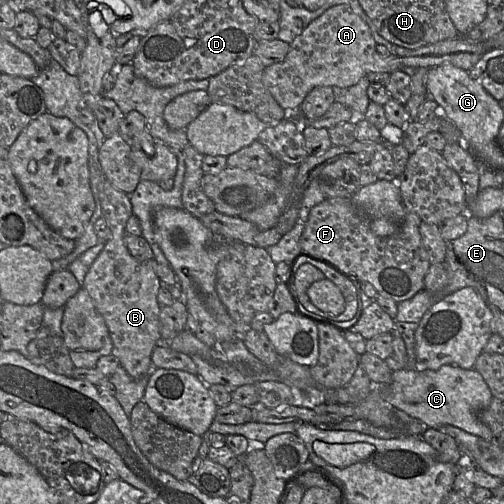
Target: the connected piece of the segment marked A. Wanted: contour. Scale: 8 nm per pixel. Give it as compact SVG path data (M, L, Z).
M340 4L327 9L321 16L313 20L303 32L295 38L290 45L286 57L277 63L265 67L263 72L263 83L279 105L288 112L300 111L300 106L307 94L316 87L350 87L357 84L369 73L392 73L404 67L431 68L442 64L451 64L463 70L469 71L485 53L485 42L473 42L457 36L434 44L416 49L398 47L390 51L389 56L382 56L376 50L376 41L373 38L368 25L358 16L350 5Z

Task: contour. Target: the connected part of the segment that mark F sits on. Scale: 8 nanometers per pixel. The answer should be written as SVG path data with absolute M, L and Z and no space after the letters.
M328 198L312 208L305 223L300 246L306 255L315 259L330 261L354 279L371 283L380 295L399 303L424 290L424 279L431 266L420 234L421 223L422 219L419 215L413 211L407 211L395 234L389 237L380 237L374 234L369 218L353 205L350 198Z

